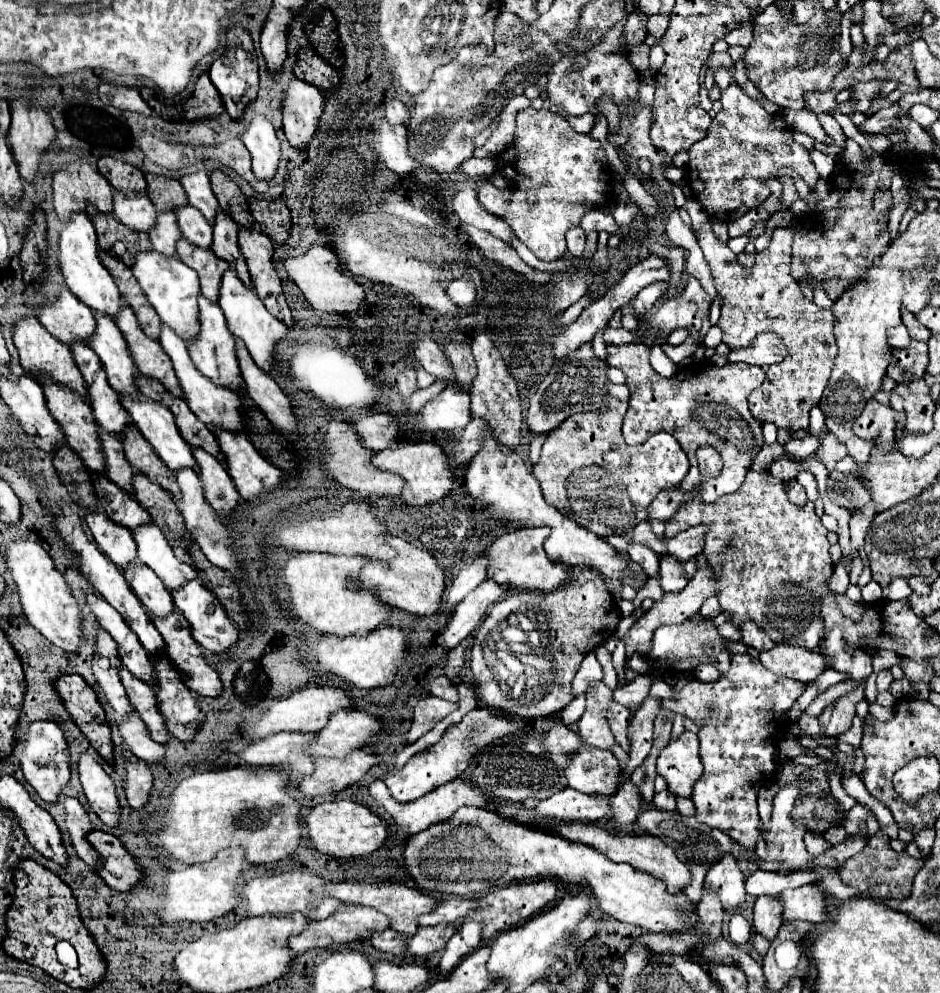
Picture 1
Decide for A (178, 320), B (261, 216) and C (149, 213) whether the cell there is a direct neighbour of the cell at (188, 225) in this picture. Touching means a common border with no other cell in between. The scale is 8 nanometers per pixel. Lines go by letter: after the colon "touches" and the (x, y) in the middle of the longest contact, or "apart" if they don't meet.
A: apart
B: apart
C: apart

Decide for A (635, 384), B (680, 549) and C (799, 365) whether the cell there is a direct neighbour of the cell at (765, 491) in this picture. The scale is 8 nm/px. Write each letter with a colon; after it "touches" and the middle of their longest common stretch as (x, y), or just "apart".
A: touches (709, 502)
B: touches (704, 533)
C: apart

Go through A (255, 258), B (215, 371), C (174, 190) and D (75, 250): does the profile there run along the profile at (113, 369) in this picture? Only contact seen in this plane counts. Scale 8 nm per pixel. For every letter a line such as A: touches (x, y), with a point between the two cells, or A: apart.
A: apart
B: apart
C: apart
D: touches (103, 313)

